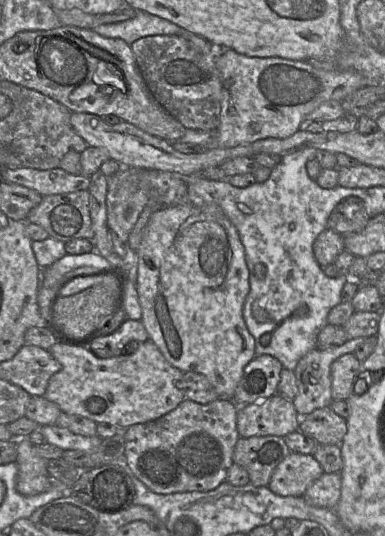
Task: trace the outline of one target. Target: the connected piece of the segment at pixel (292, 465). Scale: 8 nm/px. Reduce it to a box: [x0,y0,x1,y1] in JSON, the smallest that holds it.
[267,452,323,497]

